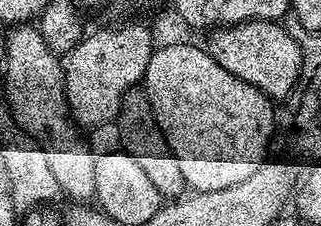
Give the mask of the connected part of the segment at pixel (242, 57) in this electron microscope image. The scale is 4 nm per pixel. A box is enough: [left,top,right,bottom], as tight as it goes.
[207,19,302,101]

